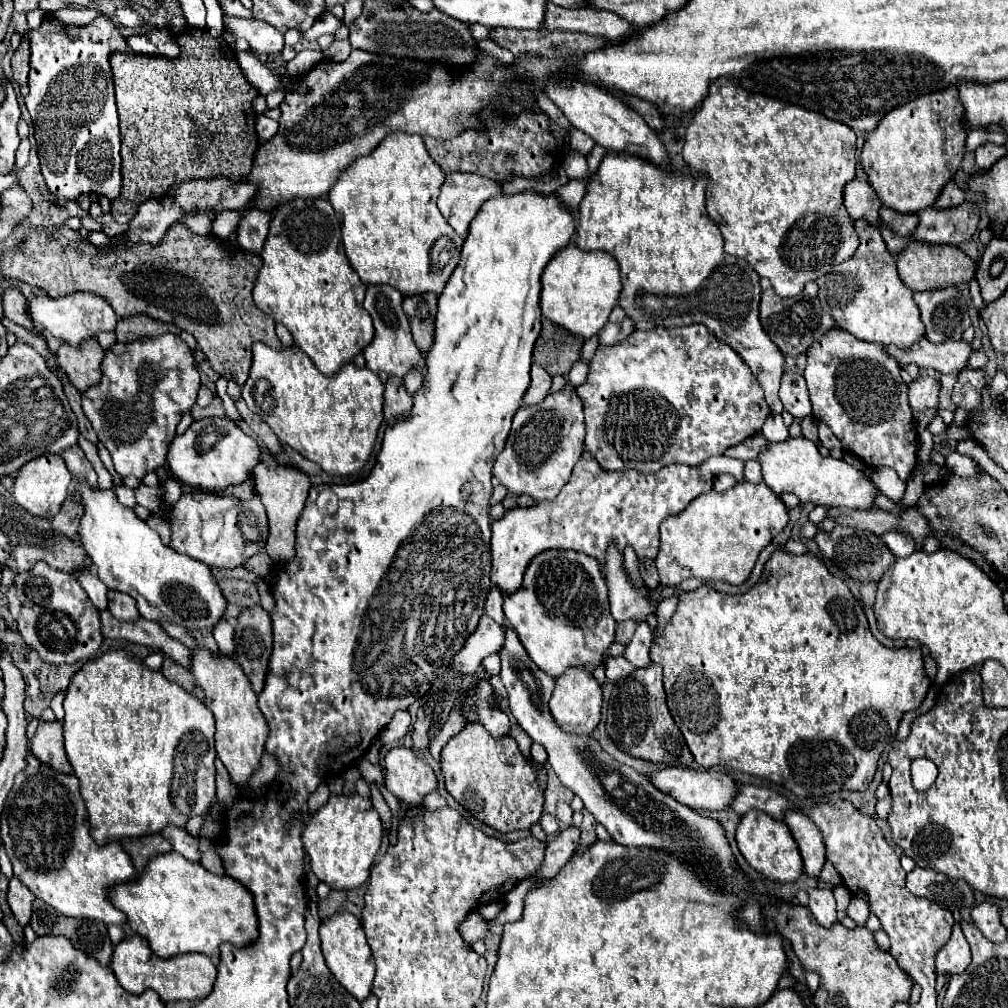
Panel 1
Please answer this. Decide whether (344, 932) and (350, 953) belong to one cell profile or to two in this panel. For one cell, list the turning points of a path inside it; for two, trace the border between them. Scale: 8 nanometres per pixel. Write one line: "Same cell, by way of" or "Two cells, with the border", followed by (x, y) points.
Same cell, by way of (347, 946)

